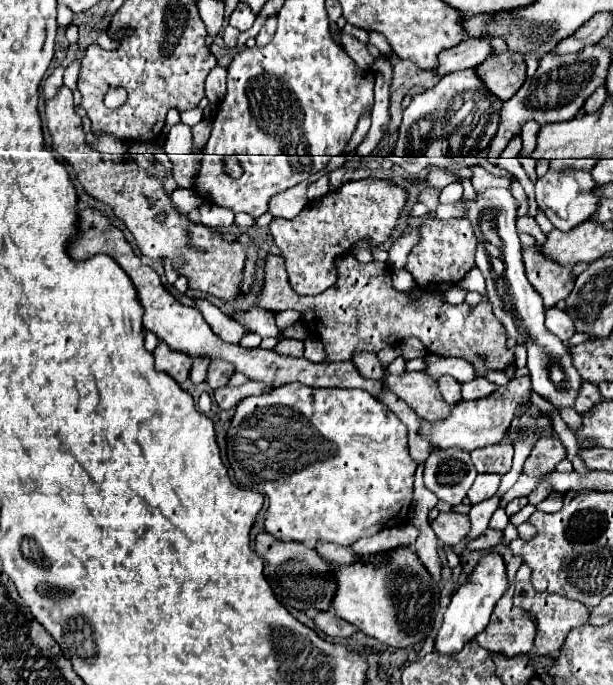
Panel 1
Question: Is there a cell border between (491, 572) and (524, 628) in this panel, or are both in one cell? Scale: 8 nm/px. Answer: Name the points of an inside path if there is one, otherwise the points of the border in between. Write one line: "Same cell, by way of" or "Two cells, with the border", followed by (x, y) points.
Two cells, with the border (474, 642), (477, 634), (483, 632), (489, 625), (491, 614), (497, 602), (508, 590), (509, 583), (505, 558)

